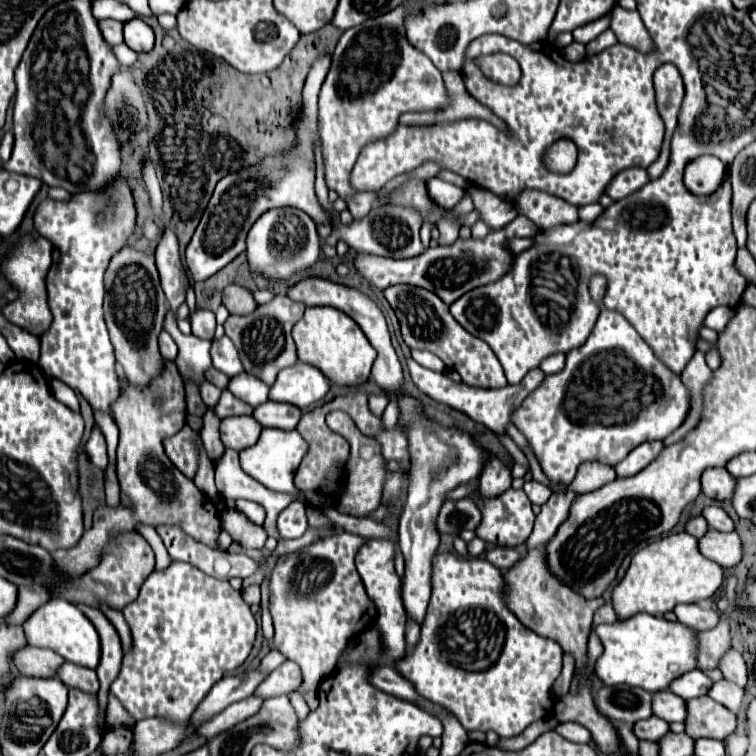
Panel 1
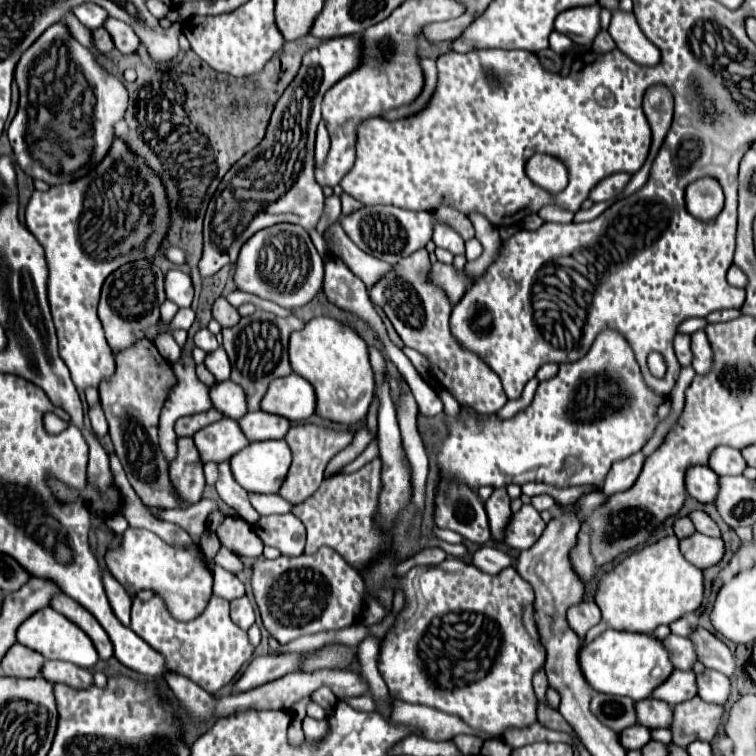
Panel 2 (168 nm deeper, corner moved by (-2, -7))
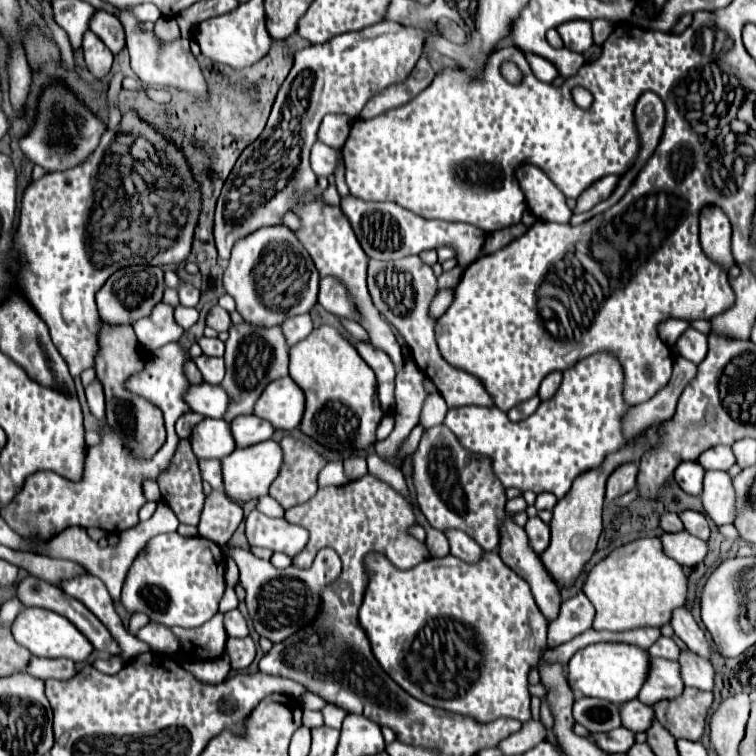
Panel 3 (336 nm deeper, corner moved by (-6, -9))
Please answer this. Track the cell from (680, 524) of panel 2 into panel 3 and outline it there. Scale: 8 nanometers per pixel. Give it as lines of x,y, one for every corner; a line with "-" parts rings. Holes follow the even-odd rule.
663,513
659,517
659,527
667,533
677,533
677,531
683,531
683,523
679,519
677,513

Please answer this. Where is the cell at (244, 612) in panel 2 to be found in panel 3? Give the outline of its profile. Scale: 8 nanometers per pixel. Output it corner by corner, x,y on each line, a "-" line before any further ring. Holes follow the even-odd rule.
239,609
225,613
223,621
225,621
225,631
229,633
229,637
247,637
249,635
247,619
239,613

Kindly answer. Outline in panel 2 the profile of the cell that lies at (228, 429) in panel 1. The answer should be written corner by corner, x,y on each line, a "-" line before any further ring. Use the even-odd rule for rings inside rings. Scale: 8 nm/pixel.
223,417
221,421
203,427
201,431
197,431
193,435
193,439
201,453
203,463
229,461
233,457
233,453
237,453
249,445
239,423
229,417

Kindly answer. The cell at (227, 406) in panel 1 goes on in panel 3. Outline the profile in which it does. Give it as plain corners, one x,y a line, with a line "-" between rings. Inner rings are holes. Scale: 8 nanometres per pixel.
185,413
185,415
181,415
181,417
177,419
177,423
175,423
177,435
179,435
181,439
187,439
187,437
191,435
191,429
193,429
201,419
203,419
203,417
201,417
199,413

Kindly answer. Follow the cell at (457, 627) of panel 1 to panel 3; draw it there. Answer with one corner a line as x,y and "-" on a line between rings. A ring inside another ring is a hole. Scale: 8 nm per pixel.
485,551
485,557
481,557
481,561
477,565
465,563
465,561
461,561
453,555
445,555
441,559
435,559
435,557
425,559
413,569
395,569
395,565
389,559
385,559
381,553
369,553
365,557
365,571
369,575
369,583
365,587
363,605
359,609
359,623
361,623
361,627
365,629
365,633
371,641
373,655
377,657
379,665
385,669
385,673
389,673
389,677
397,685
401,685
409,695
413,695
415,699
419,699
427,705
447,709
447,711
455,711
459,715
469,715
469,717
477,719
479,723
489,723
489,721
495,721
499,717
511,717
511,719
517,719
521,723
531,719
531,711
529,711
531,695
527,691
527,687
529,687
527,673
529,673
531,667
537,665
537,661
541,657
541,649
543,649
545,643
537,641
539,635
535,635
533,627
531,627
529,611
537,609
537,607
535,607
535,599
529,591
529,585
501,561
497,551

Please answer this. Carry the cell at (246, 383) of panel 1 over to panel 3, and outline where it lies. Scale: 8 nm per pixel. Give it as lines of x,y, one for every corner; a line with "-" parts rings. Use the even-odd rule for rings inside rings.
201,383
201,385
191,385
185,391
185,403
189,405
191,411
201,413
203,417
221,419
227,411
229,397
219,385

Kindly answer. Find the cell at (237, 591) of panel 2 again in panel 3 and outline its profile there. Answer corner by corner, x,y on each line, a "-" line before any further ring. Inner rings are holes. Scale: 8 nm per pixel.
225,589
225,595
223,595
223,599
221,599
221,603
219,603
219,613
227,613
229,609
235,609
237,607
237,595
235,595
235,591
233,589

